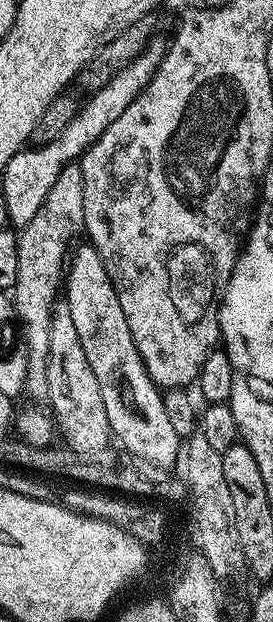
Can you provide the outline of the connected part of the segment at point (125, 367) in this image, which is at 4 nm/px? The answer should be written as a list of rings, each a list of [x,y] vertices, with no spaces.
[[[83,242],[76,252],[74,249],[70,253],[65,268],[65,306],[71,311],[77,334],[81,334],[81,346],[85,349],[85,358],[89,358],[97,386],[101,386],[101,402],[105,402],[112,437],[120,440],[132,452],[132,457],[170,469],[178,456],[180,459],[181,438],[177,430],[173,430],[169,414],[165,414],[163,392],[152,382],[133,342],[133,334],[129,334],[125,310],[121,310],[105,262],[101,262],[101,254],[89,242]]]

